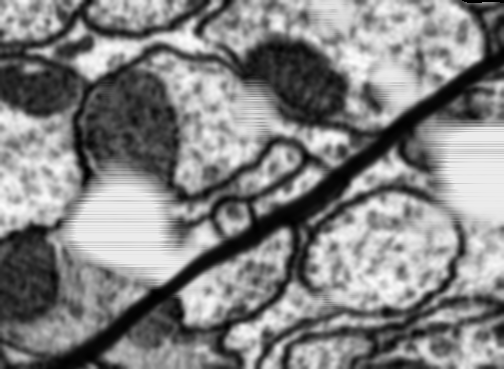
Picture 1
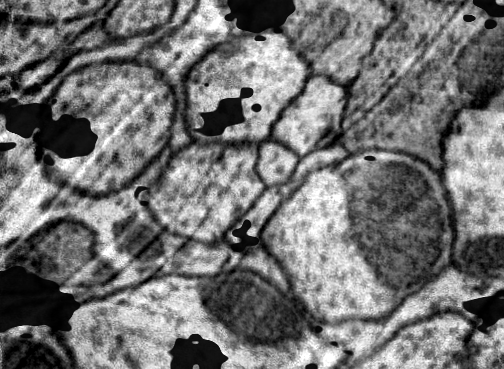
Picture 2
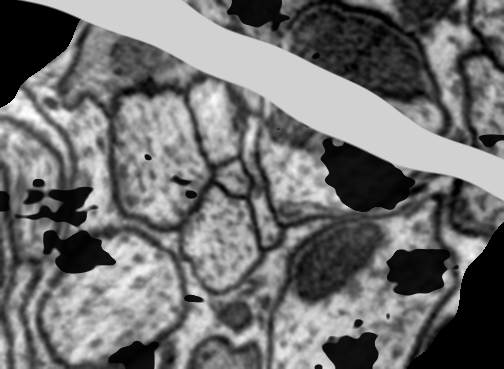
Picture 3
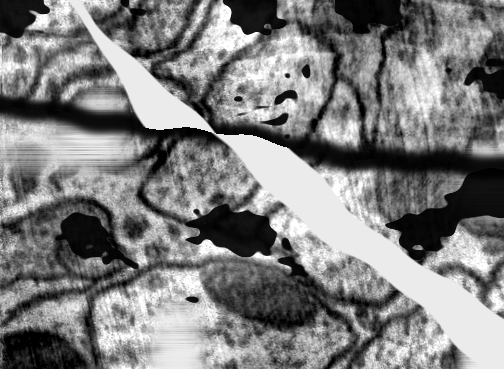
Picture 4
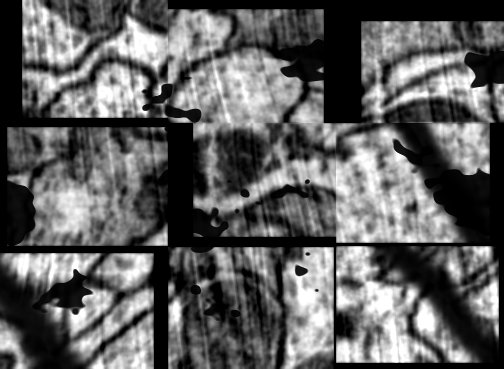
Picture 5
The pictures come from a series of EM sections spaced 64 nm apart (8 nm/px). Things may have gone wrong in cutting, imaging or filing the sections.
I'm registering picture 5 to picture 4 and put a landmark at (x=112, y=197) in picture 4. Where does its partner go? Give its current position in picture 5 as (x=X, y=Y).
(x=331, y=183)

